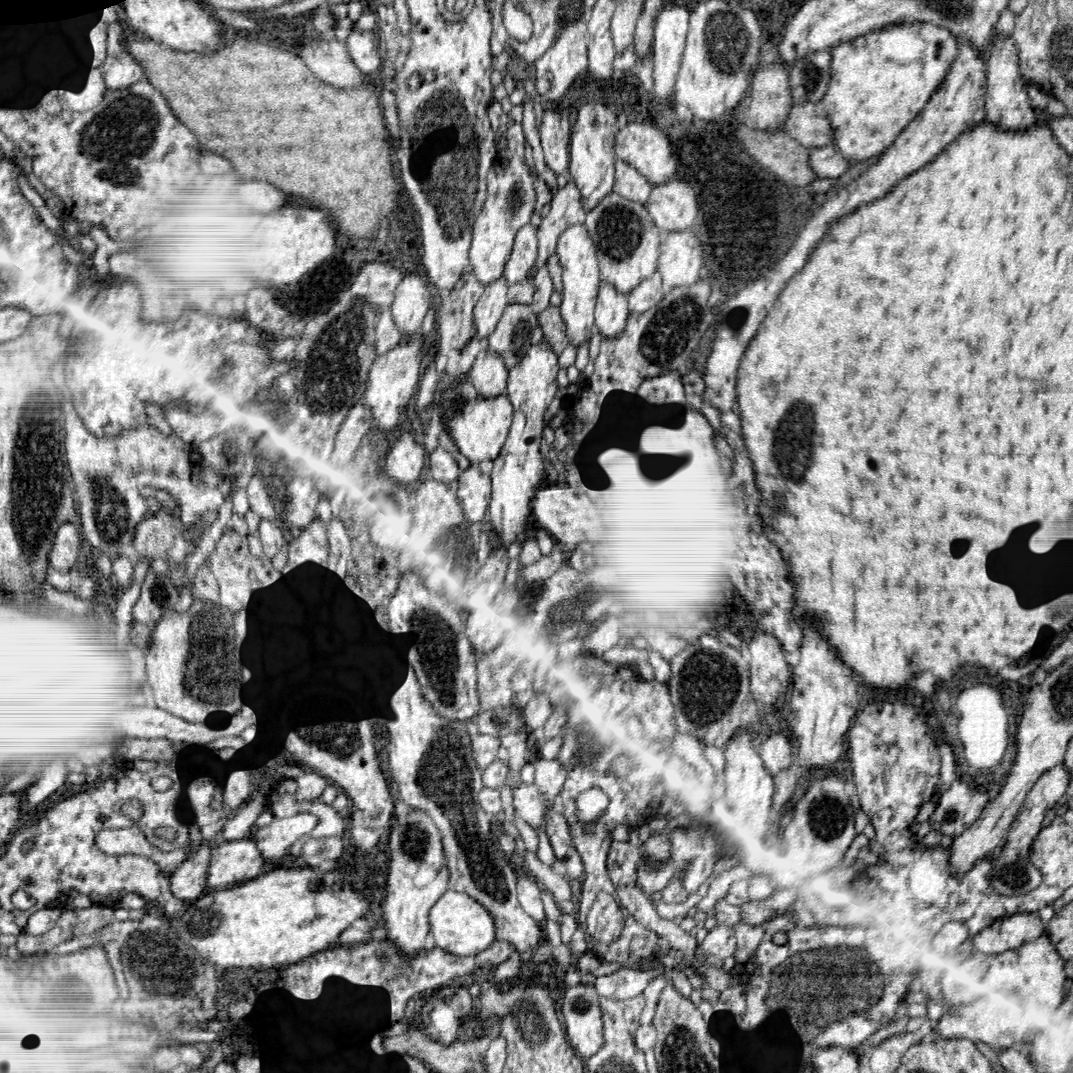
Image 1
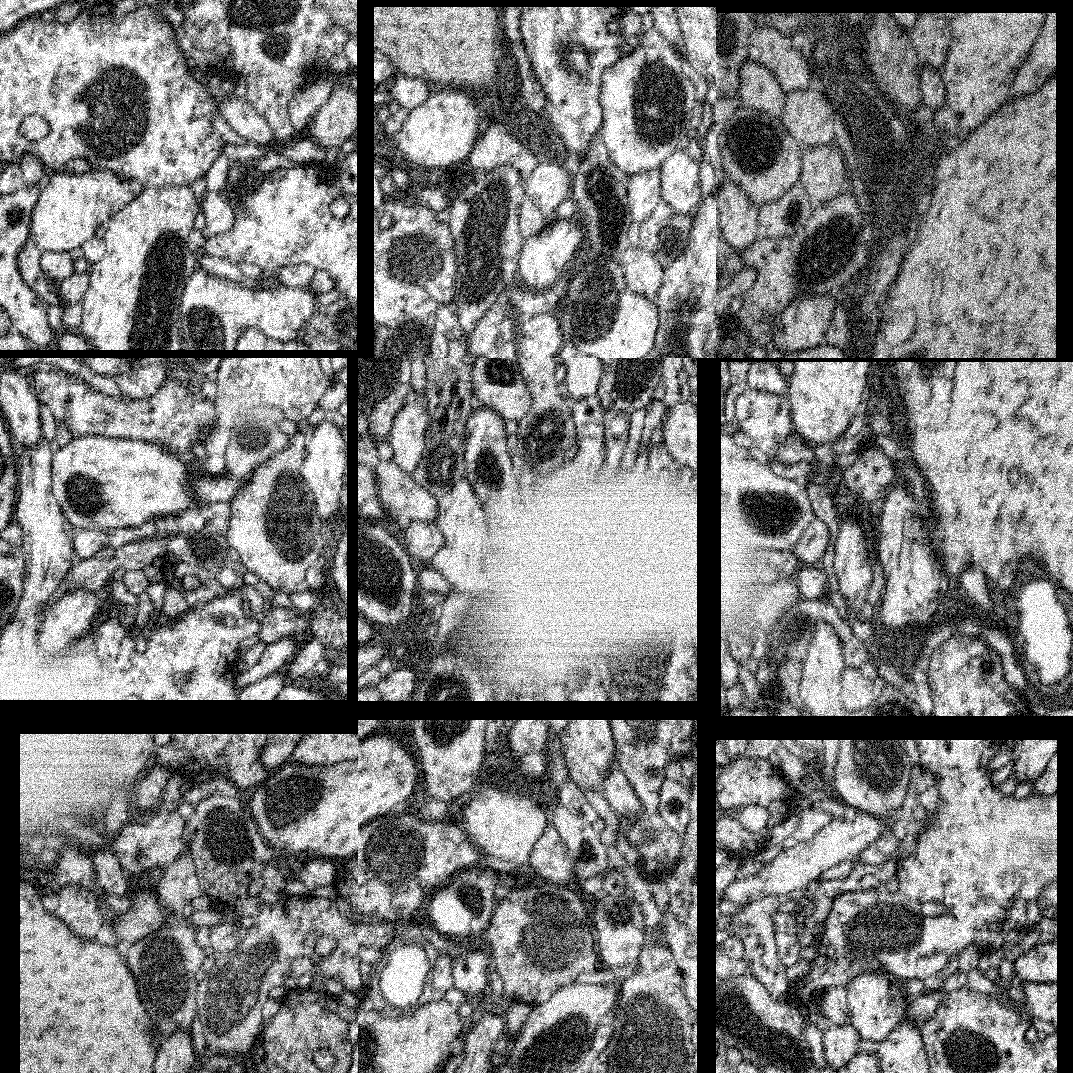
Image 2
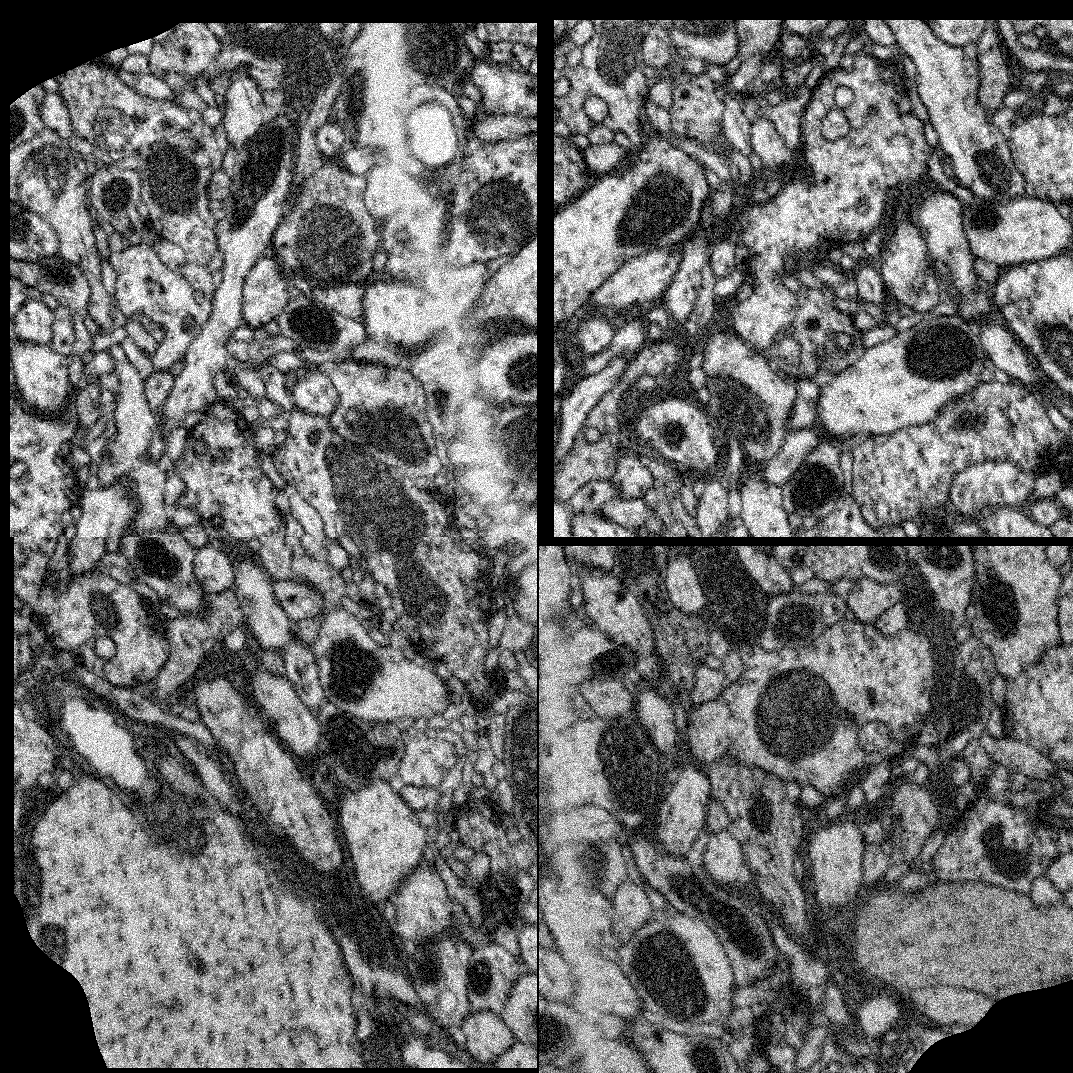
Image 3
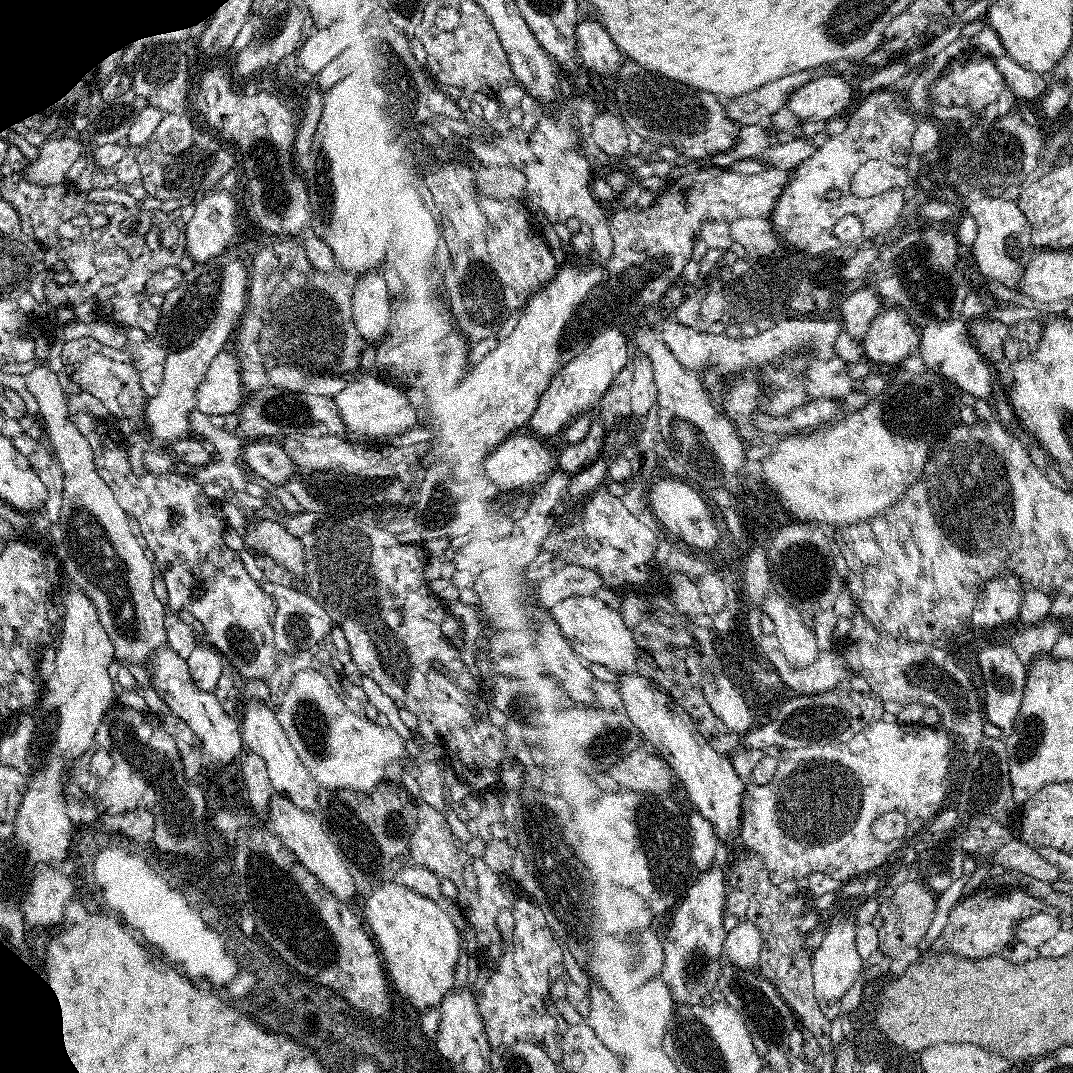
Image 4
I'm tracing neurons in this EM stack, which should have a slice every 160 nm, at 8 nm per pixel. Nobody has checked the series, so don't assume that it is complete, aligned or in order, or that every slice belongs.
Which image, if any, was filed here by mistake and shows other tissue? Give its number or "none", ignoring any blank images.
none

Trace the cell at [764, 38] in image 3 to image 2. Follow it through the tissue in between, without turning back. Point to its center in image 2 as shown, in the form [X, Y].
[146, 916]

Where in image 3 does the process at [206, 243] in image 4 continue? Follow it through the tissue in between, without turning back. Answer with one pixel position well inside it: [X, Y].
[242, 116]

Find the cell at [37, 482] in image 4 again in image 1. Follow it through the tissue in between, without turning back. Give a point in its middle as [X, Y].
[837, 1069]

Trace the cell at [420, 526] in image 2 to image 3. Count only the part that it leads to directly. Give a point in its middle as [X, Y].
[592, 494]

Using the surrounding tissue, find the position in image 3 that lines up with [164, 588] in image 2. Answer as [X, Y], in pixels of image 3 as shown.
[833, 309]

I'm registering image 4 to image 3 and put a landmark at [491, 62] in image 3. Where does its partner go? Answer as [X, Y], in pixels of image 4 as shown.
[446, 105]

